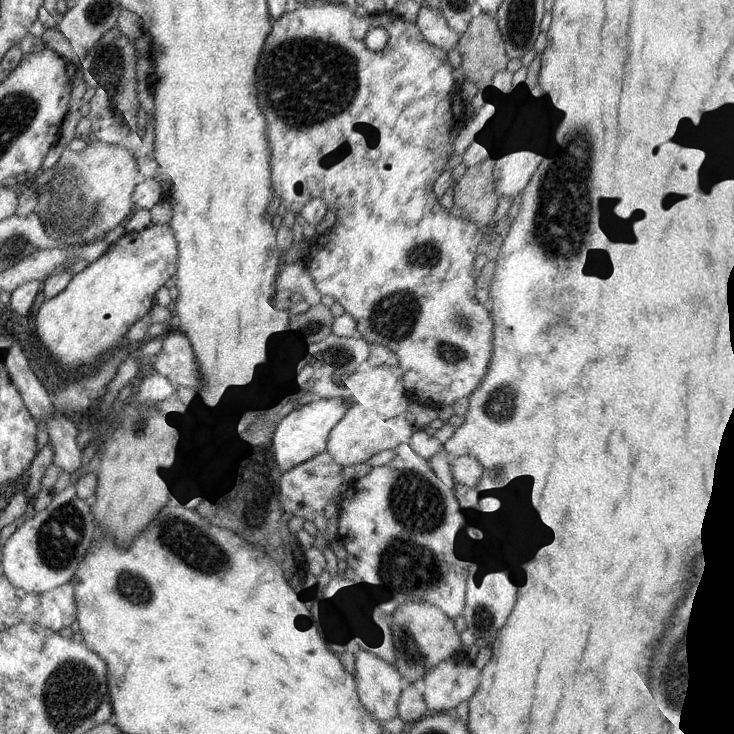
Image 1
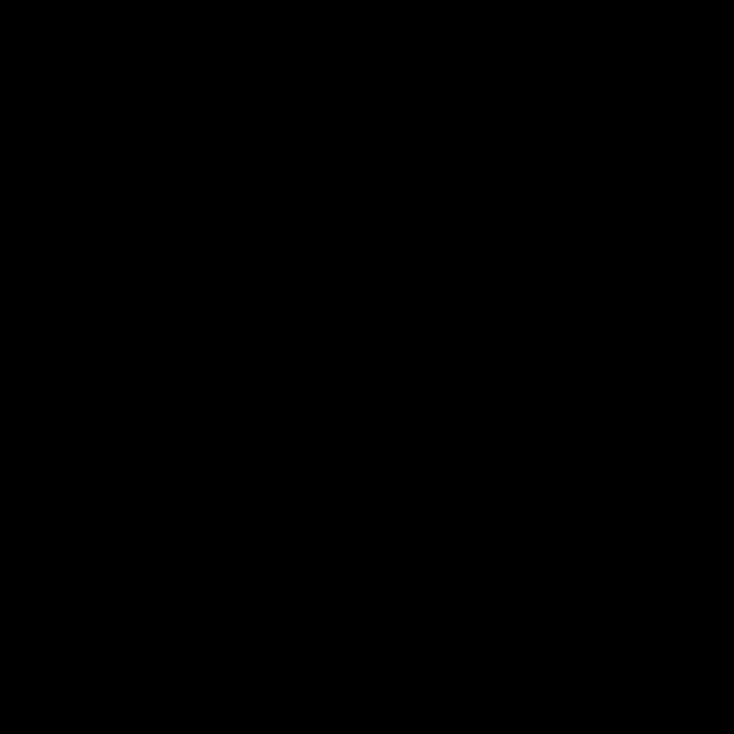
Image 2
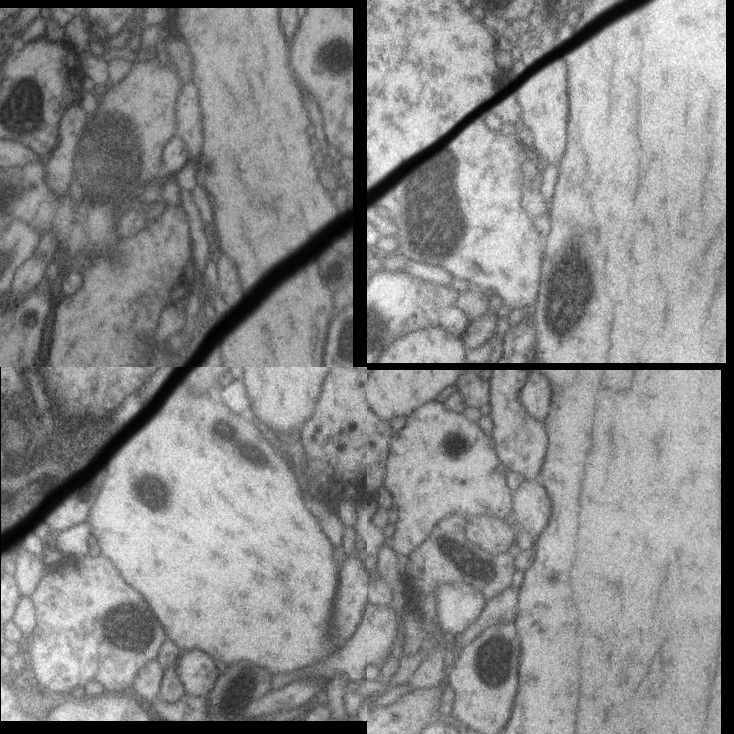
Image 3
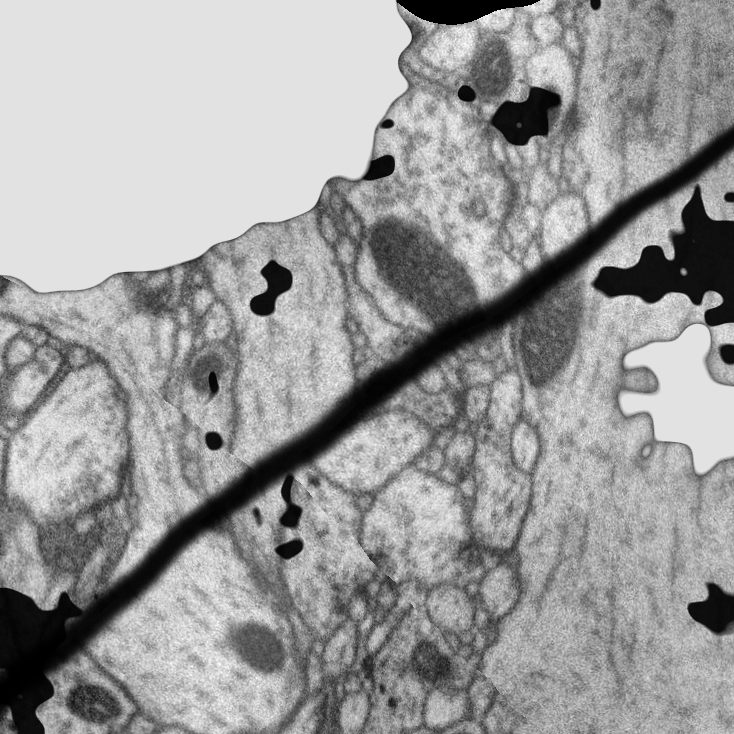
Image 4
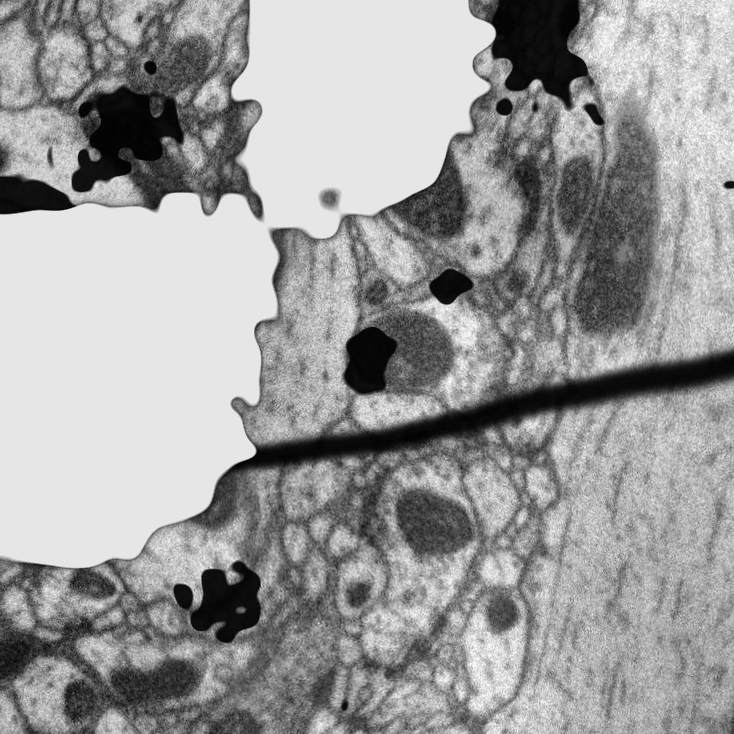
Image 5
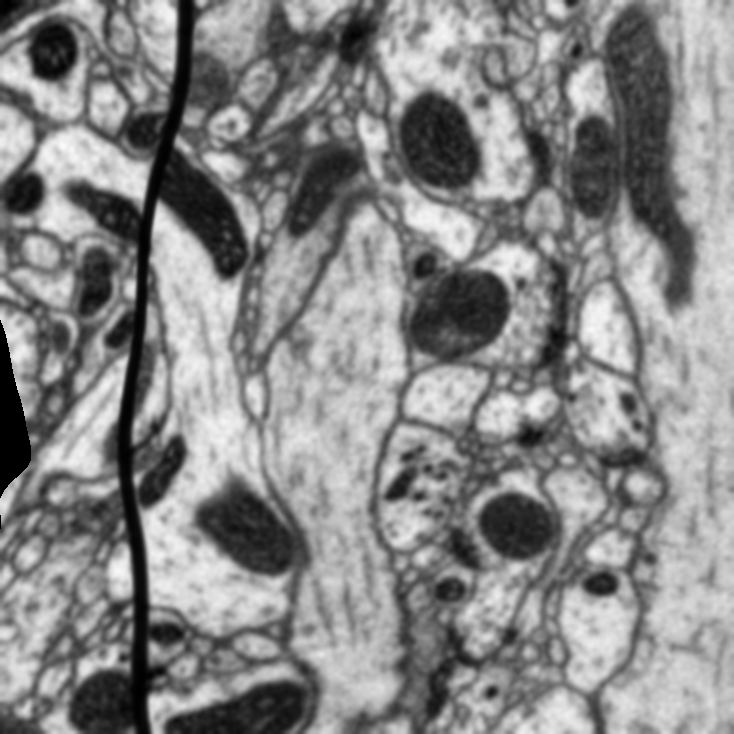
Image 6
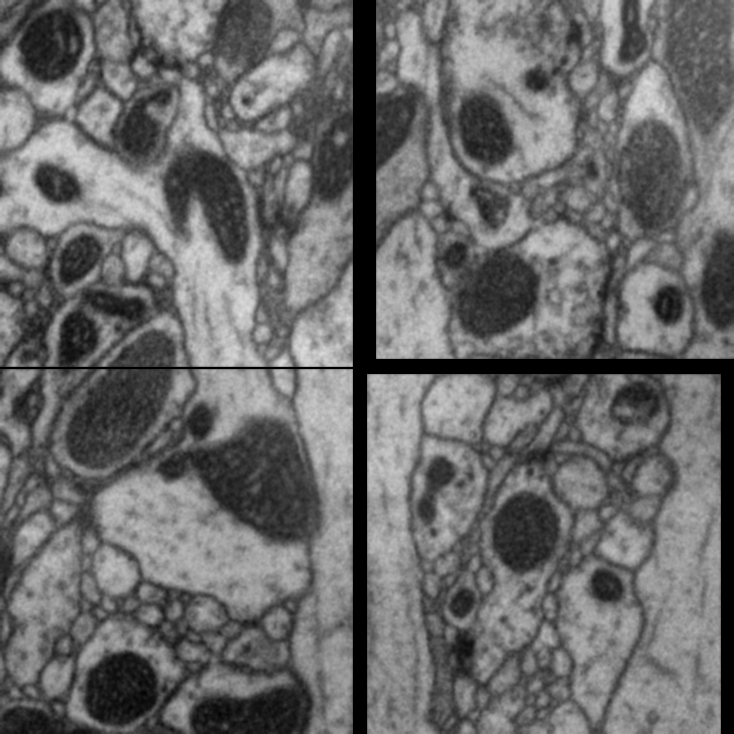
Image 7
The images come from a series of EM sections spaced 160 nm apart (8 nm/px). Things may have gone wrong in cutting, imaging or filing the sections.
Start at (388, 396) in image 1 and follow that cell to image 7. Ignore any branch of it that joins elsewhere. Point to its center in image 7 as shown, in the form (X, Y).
(456, 407)

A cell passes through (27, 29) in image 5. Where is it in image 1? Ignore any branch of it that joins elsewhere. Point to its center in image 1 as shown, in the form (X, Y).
(0, 205)

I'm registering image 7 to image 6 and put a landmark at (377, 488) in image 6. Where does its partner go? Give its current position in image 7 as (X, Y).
(407, 485)

